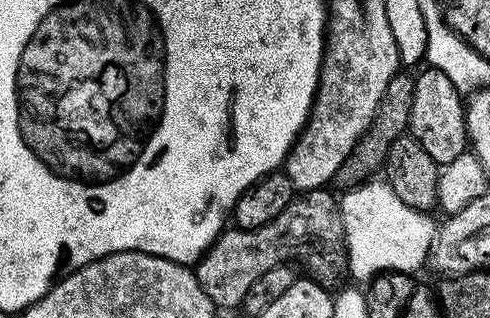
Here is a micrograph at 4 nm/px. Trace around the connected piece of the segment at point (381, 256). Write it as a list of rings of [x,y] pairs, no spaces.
[[[380,177],[373,178],[371,181],[361,183],[360,186],[345,190],[343,194],[345,195],[343,196],[341,194],[339,196],[338,202],[340,204],[340,216],[344,222],[344,242],[348,245],[348,271],[351,272],[351,274],[354,273],[356,275],[368,275],[367,277],[375,277],[382,271],[406,271],[409,273],[416,273],[416,270],[418,270],[423,263],[425,266],[425,264],[429,262],[432,244],[438,232],[437,220],[432,220],[431,218],[433,216],[431,214],[423,211],[416,211],[410,205],[406,205],[406,201],[402,201],[402,197],[398,197],[394,193],[392,186]]]

